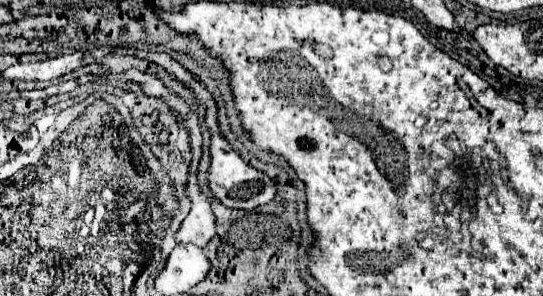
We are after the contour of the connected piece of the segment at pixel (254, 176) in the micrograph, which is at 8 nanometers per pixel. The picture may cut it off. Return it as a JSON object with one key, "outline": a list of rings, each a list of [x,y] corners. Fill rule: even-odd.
{"outline":[[[136,51],[138,57],[142,59],[148,59],[148,61],[154,61],[162,67],[168,69],[170,75],[174,75],[178,81],[184,81],[204,103],[206,103],[206,123],[208,123],[208,129],[212,133],[212,145],[210,145],[210,155],[212,155],[212,165],[210,165],[210,189],[214,191],[214,195],[226,205],[226,207],[232,207],[232,209],[256,209],[258,205],[266,205],[270,203],[274,197],[276,197],[276,191],[278,191],[278,181],[266,177],[262,171],[254,169],[252,165],[248,165],[240,153],[236,153],[230,145],[230,141],[222,135],[220,127],[218,127],[218,107],[216,107],[216,99],[212,97],[212,93],[206,89],[206,85],[196,77],[192,75],[186,67],[182,67],[176,59],[172,59],[168,53],[162,53],[162,51],[154,51],[154,53],[148,53],[148,51]]]}

